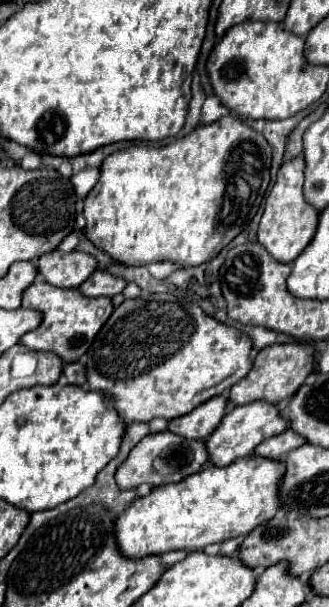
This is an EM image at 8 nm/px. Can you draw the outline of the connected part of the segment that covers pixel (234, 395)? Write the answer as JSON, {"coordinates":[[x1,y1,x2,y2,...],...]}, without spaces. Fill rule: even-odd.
{"coordinates":[[291,342,291,344,267,346,255,356,249,374,229,390,229,402,233,406,251,404,257,400,277,404,285,398,291,398,297,392,297,388,305,382,305,378,311,374,311,370,313,370,313,348,309,344]]}

